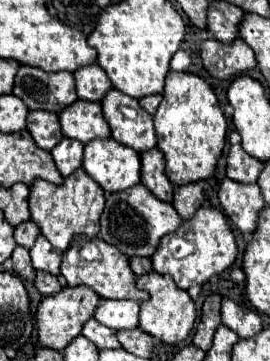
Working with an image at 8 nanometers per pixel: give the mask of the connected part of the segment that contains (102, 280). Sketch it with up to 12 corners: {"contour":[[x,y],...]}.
{"contour":[[99,240],[101,260],[69,264],[69,286],[85,284],[101,298],[147,300],[135,288],[129,258]]}

